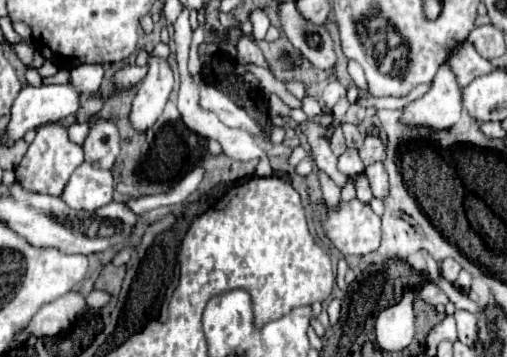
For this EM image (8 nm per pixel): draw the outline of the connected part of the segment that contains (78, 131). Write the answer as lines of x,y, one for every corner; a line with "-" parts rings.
72,123
70,127
68,127
68,135
70,135
70,141
74,141
74,143
78,143
78,145
82,145
82,141
86,139
86,133
90,133
90,125
88,123

